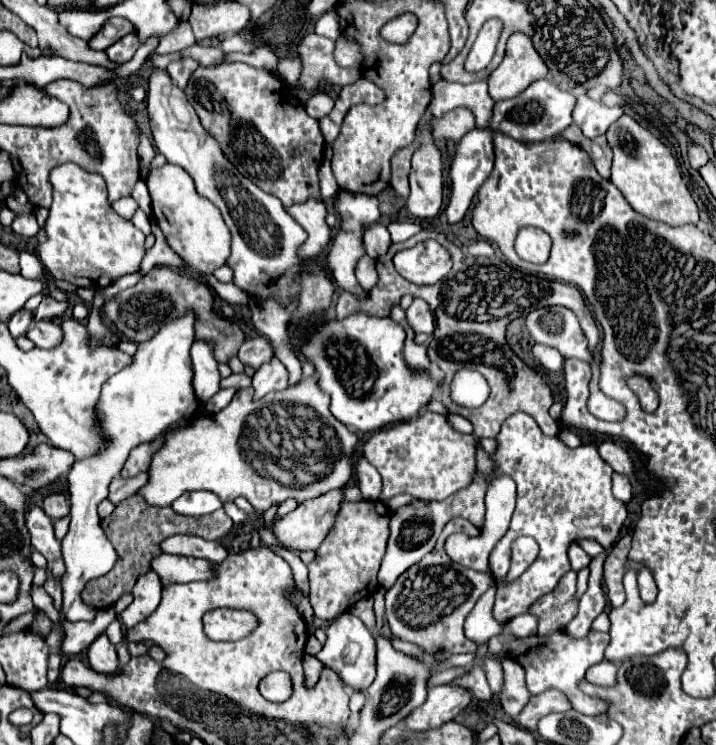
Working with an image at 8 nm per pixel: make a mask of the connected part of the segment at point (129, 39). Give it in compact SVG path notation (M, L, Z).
M132 32L132 34L126 34L124 38L120 38L116 44L112 44L106 50L106 54L112 62L128 62L134 56L134 52L138 50L138 46L140 46L140 42L138 42L136 34Z

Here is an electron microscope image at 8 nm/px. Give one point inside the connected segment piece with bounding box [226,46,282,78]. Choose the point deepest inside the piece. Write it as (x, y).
(264, 58)

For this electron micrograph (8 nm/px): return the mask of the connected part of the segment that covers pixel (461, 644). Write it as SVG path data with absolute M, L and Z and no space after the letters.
M452 518L446 524L444 534L438 538L438 544L428 552L418 564L410 566L396 584L386 592L386 620L394 636L418 644L424 652L436 654L468 654L476 652L478 644L464 636L464 618L476 604L476 600L496 584L496 578L490 572L476 572L452 564L444 554L444 538L454 532L464 532L468 536L478 536L480 530L466 518Z

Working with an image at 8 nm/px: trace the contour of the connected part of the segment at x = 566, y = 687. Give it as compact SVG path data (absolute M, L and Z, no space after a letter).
M554 630L550 636L528 636L528 638L516 638L510 634L496 634L488 640L488 652L494 656L506 656L518 662L524 672L526 672L526 688L532 696L542 694L546 690L560 690L566 695L568 702L572 704L574 710L580 714L596 716L604 714L606 706L598 698L590 698L580 690L577 682L571 682L571 679L582 679L589 667L604 660L604 650L610 642L610 636L604 632L590 630L584 638L574 638L566 630Z

